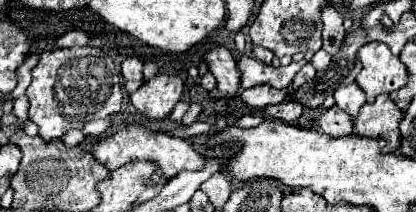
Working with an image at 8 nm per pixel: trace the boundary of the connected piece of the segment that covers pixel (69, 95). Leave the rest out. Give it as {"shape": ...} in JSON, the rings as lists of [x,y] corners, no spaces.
{"shape":[[[82,46],[82,48],[68,48],[68,50],[54,50],[44,52],[38,60],[38,64],[32,70],[32,84],[26,90],[26,96],[30,100],[28,118],[40,128],[38,136],[44,142],[60,140],[68,130],[82,130],[86,122],[96,118],[106,118],[110,114],[120,112],[122,106],[122,74],[114,60],[106,56],[100,48]]]}

